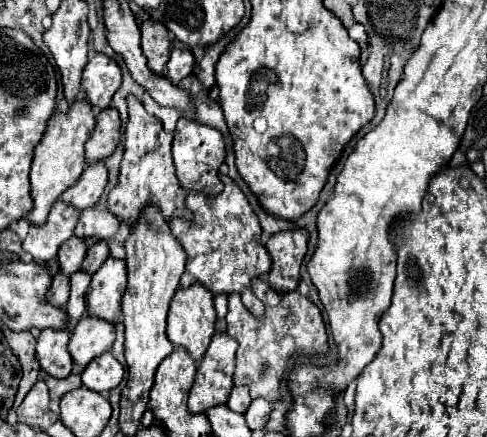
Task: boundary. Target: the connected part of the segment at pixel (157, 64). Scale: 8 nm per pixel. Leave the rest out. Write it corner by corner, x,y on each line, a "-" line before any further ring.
145,20
141,24
141,46
143,54
149,60
149,68
155,74
165,74
165,64
171,54
169,30
155,20

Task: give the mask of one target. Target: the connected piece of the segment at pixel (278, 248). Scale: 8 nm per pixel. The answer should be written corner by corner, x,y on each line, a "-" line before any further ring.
285,230
273,234
267,242
267,250
273,260
269,272
269,284
277,292
291,292
299,284
301,260
307,252
307,230

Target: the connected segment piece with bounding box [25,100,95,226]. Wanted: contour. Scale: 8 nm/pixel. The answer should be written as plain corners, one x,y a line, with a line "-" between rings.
77,100
67,114
55,112
49,120
47,132
43,140
35,148
33,166
31,166
31,196
35,200
33,210
25,216
31,226
39,226
47,222
47,214
51,206
61,198
67,186
79,180
79,174
85,170
85,142
95,128
95,114
85,100

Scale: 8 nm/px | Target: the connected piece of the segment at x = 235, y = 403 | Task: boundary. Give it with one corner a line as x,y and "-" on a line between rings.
235,386
229,394
229,400
227,400
227,406
235,412
245,412
247,406
251,404
251,396
249,396
249,390
247,386

